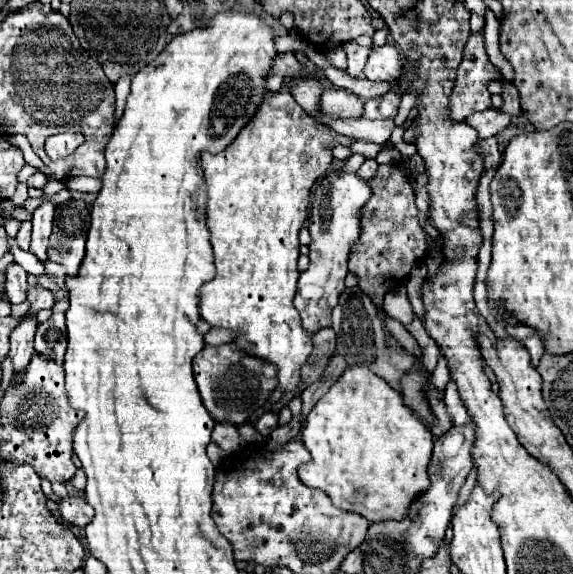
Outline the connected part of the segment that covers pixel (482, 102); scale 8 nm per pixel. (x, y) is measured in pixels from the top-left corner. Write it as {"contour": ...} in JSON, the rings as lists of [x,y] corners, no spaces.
{"contour":[[[473,34],[469,36],[469,42],[463,50],[463,60],[459,64],[459,70],[457,70],[457,82],[455,82],[455,88],[449,96],[449,116],[455,120],[455,122],[463,122],[465,116],[473,114],[473,112],[479,112],[479,110],[487,110],[491,108],[491,94],[487,92],[487,82],[489,80],[495,80],[499,76],[499,70],[489,62],[487,58],[487,52],[485,52],[485,46],[483,46],[483,38],[481,34]]]}

